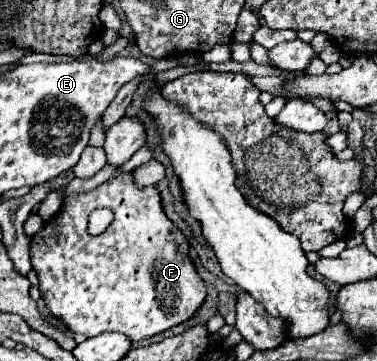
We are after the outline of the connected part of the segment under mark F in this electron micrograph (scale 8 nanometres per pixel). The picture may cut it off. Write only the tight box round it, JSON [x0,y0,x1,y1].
[31,172,207,342]

